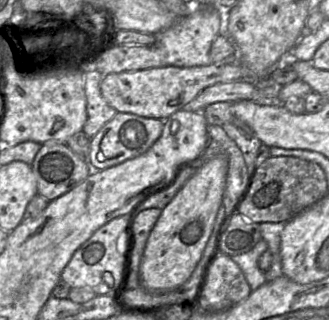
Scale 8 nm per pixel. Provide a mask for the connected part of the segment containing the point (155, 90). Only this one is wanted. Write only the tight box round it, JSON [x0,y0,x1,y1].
[101,63,250,120]

